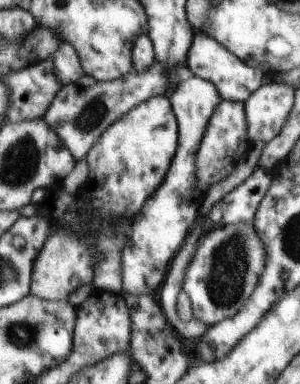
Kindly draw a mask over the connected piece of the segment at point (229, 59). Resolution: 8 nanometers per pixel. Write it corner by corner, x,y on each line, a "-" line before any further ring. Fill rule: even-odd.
201,30
196,32
191,43
188,55
188,68
191,75
211,81
217,87
217,93
222,100
241,102
247,101
247,98
268,82
271,82
271,75
266,73
261,67
245,65
234,53
231,53
227,47
223,47
219,41
209,37
207,33

